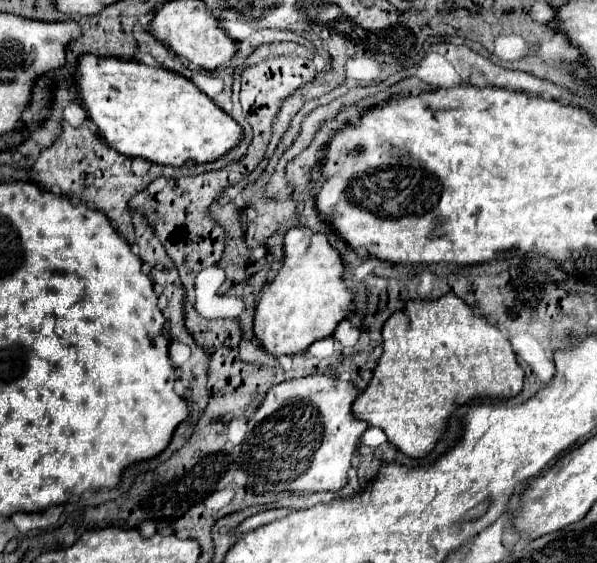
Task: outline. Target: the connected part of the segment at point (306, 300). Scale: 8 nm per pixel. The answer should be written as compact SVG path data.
M296 227L290 229L284 237L284 263L278 269L276 277L268 281L268 285L262 289L262 297L256 305L256 317L254 317L254 335L262 341L264 351L272 353L276 357L288 355L288 353L300 353L306 347L310 347L314 341L330 337L338 323L352 311L354 291L344 283L344 261L338 249L332 247L326 233L314 233L308 227Z

